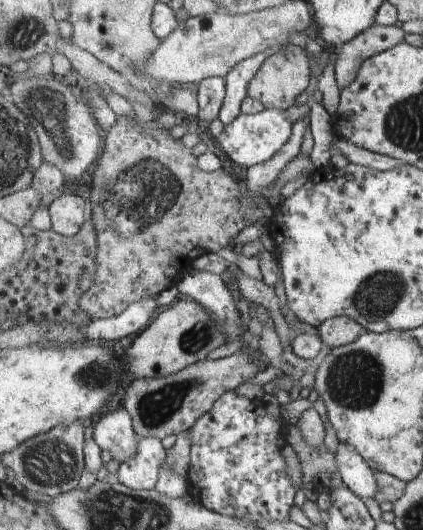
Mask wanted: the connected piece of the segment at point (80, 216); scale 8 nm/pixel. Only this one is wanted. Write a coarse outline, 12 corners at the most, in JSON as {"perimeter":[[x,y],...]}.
{"perimeter":[[63,193],[48,207],[52,229],[78,235],[89,202]]}

